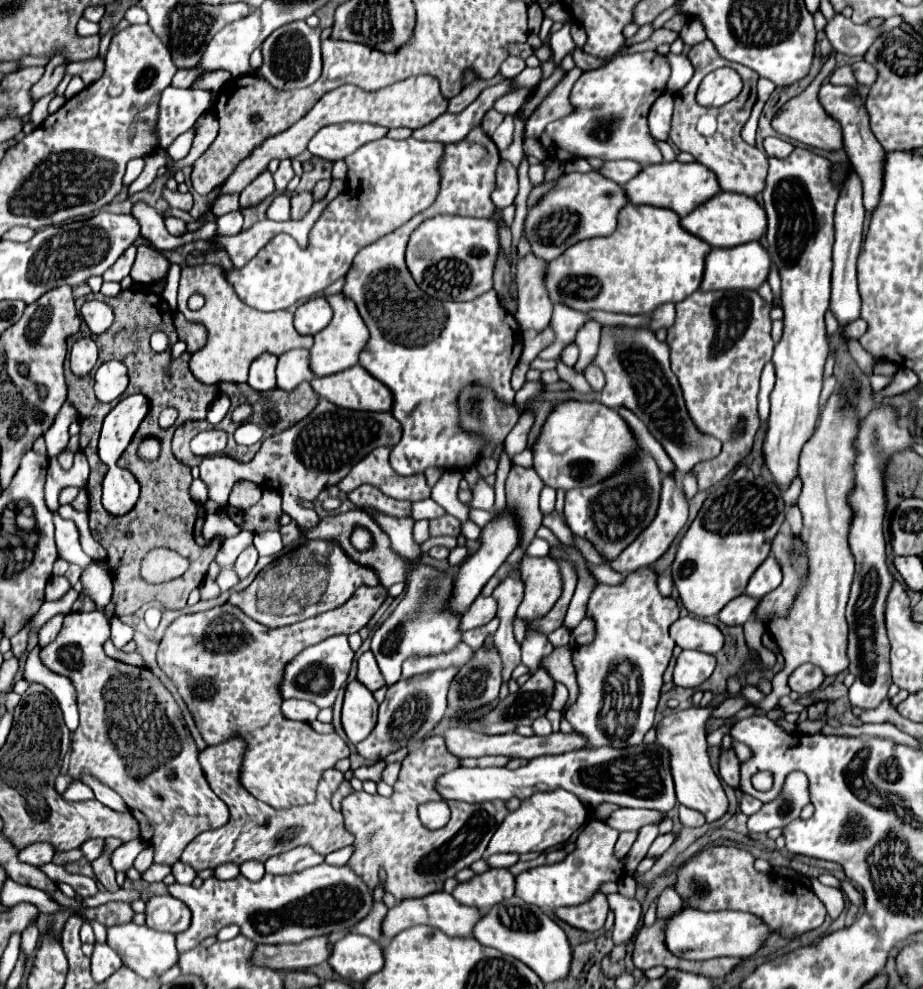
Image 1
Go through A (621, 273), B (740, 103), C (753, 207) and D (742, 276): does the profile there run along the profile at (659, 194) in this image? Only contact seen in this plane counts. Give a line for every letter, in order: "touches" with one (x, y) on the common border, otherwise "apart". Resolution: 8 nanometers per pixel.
A: touches (658, 206)
B: touches (711, 171)
C: touches (701, 203)
D: apart

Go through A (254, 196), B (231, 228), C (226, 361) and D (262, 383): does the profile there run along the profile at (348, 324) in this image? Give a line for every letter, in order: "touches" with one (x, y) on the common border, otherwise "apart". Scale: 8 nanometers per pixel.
A: apart
B: apart
C: touches (313, 342)
D: apart

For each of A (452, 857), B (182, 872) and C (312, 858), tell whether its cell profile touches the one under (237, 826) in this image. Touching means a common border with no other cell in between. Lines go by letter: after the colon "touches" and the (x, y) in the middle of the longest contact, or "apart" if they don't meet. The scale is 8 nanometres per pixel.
A: touches (346, 828)
B: touches (189, 865)
C: touches (296, 847)

